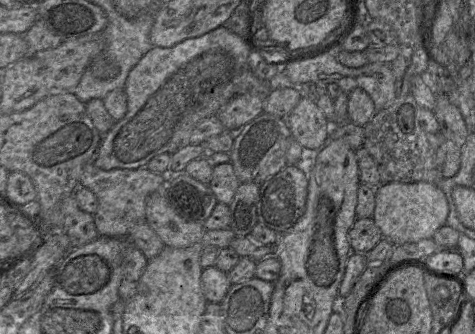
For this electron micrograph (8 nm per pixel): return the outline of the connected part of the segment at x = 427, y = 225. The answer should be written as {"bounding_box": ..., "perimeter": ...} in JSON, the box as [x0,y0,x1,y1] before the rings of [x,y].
{"bounding_box":[372,181,448,245],"perimeter":[[[394,181],[375,187],[375,208],[372,218],[382,236],[394,245],[432,238],[440,227],[446,225],[448,213],[446,196],[436,184],[426,181]]]}

